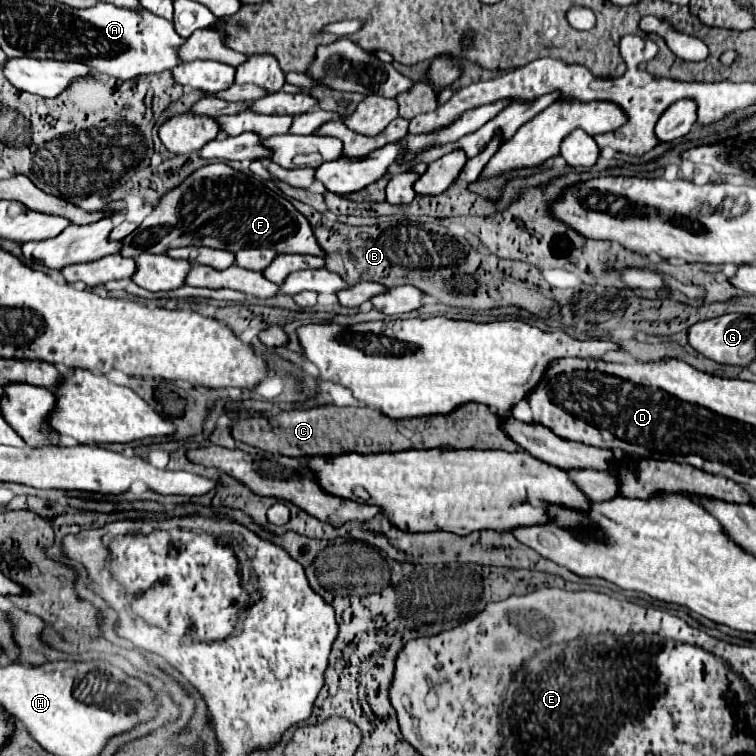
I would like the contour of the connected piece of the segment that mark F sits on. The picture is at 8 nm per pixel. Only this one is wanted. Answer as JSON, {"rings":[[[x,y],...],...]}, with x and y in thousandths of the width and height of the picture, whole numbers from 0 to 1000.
{"rings":[[[298,214],[269,220],[239,246],[218,257],[187,299],[165,312],[160,323],[157,336],[165,341],[179,341],[187,333],[218,336],[224,328],[250,323],[298,328],[303,333],[319,328],[358,328],[369,336],[430,336],[419,325],[406,288],[377,259],[361,254],[348,238],[313,228]]]}

